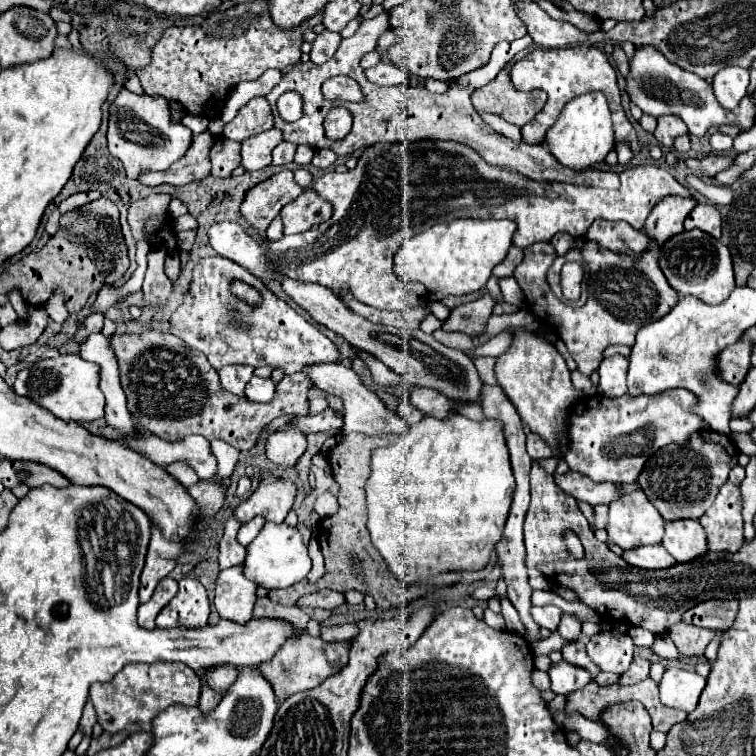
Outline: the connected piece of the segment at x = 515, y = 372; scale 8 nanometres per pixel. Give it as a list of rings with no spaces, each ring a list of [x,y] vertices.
[[[530,331],[512,333],[514,343],[496,361],[498,385],[504,387],[506,395],[510,395],[510,401],[514,403],[520,419],[530,427],[530,431],[536,433],[546,445],[550,445],[556,459],[564,459],[564,451],[570,443],[570,407],[582,393],[570,383],[570,371],[566,367],[566,361],[554,345]]]

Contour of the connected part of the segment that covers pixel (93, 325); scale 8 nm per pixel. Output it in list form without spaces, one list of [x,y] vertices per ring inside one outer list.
[[[94,313],[94,315],[90,315],[90,317],[86,319],[84,331],[82,331],[82,333],[76,333],[74,337],[78,339],[78,343],[82,343],[82,341],[86,341],[86,337],[88,337],[92,331],[100,331],[100,329],[102,329],[102,323],[104,323],[104,315],[102,315],[102,313]]]

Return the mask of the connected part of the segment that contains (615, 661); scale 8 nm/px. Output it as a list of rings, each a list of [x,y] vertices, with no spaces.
[[[610,629],[596,633],[586,641],[588,657],[600,667],[600,671],[624,673],[628,671],[634,657],[634,641],[628,633]]]

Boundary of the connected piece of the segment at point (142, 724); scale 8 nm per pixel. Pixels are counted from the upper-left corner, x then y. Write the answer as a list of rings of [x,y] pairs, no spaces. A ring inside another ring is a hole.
[[[156,661],[156,663],[130,663],[122,671],[114,675],[108,683],[94,683],[90,687],[90,699],[94,703],[98,723],[108,733],[142,733],[152,729],[152,721],[156,715],[172,705],[186,705],[196,707],[200,699],[200,677],[194,669],[186,667],[184,663],[172,661]],[[182,671],[186,675],[184,685],[174,683],[174,673]]]

